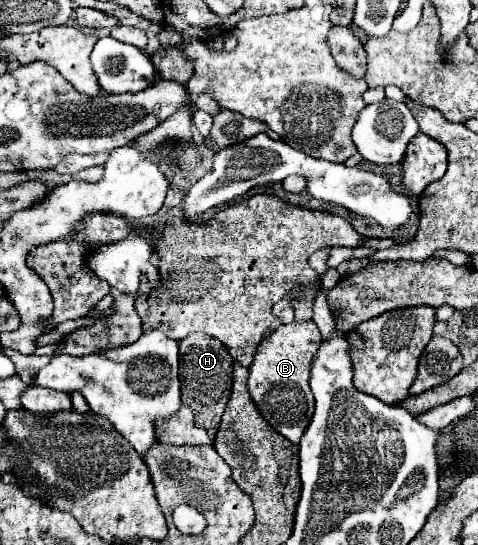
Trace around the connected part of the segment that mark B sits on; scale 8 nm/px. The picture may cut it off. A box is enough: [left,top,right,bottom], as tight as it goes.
[248,321,320,445]

